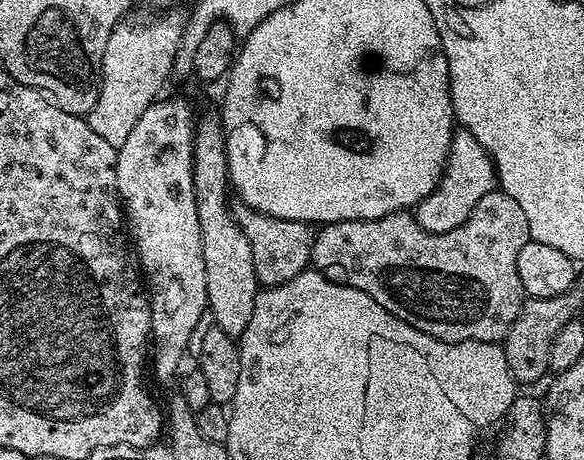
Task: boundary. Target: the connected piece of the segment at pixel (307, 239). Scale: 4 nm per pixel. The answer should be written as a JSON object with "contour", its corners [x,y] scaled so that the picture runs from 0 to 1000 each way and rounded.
{"contour":[[[413,443],[402,446],[399,459],[418,513],[425,513],[425,530],[432,530],[432,574],[450,624],[486,617],[500,609],[500,600],[514,600],[514,591],[521,591],[533,576],[531,559],[541,507],[533,485],[479,478],[473,470],[438,461],[432,450]]]}

